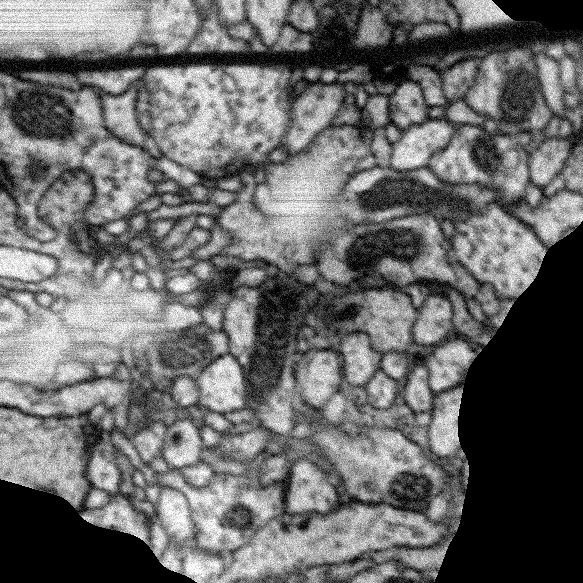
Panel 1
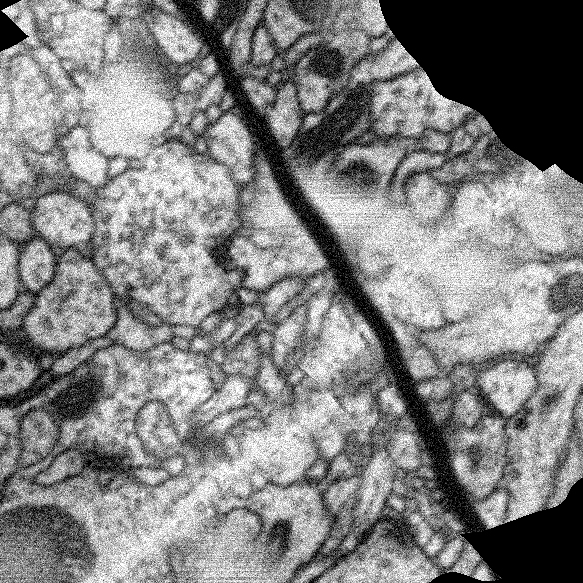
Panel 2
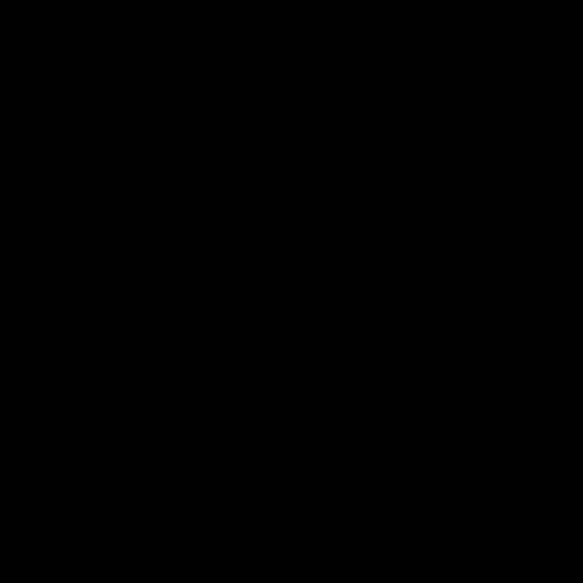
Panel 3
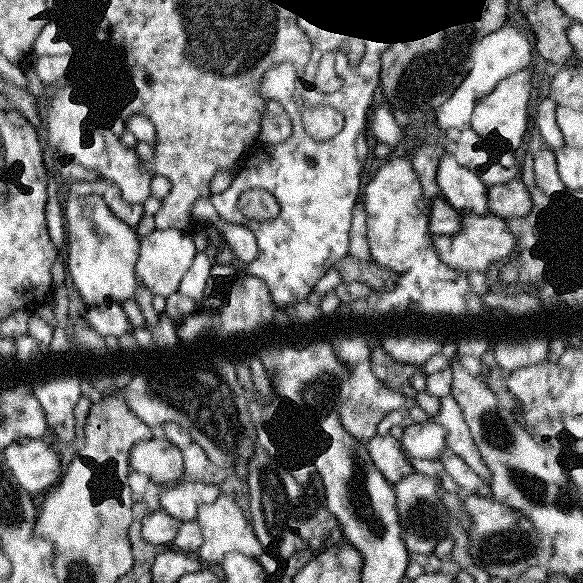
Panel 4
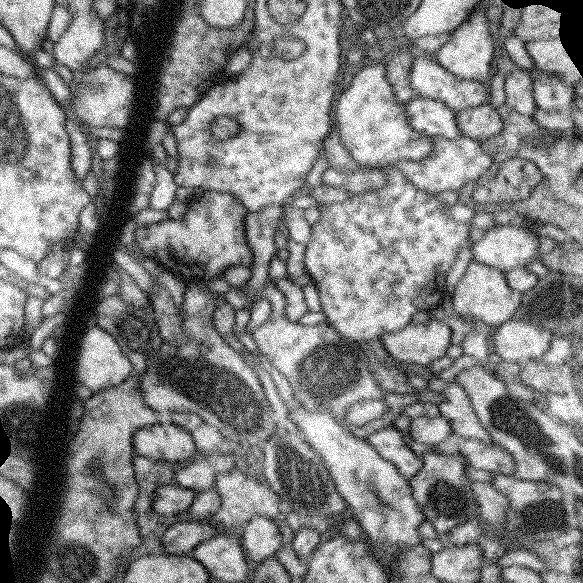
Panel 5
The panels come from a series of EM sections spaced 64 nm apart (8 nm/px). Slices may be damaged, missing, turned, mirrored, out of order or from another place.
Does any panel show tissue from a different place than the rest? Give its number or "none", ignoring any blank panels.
none

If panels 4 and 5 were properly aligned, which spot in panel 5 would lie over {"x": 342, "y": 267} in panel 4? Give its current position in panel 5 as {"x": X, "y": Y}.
{"x": 319, "y": 172}

